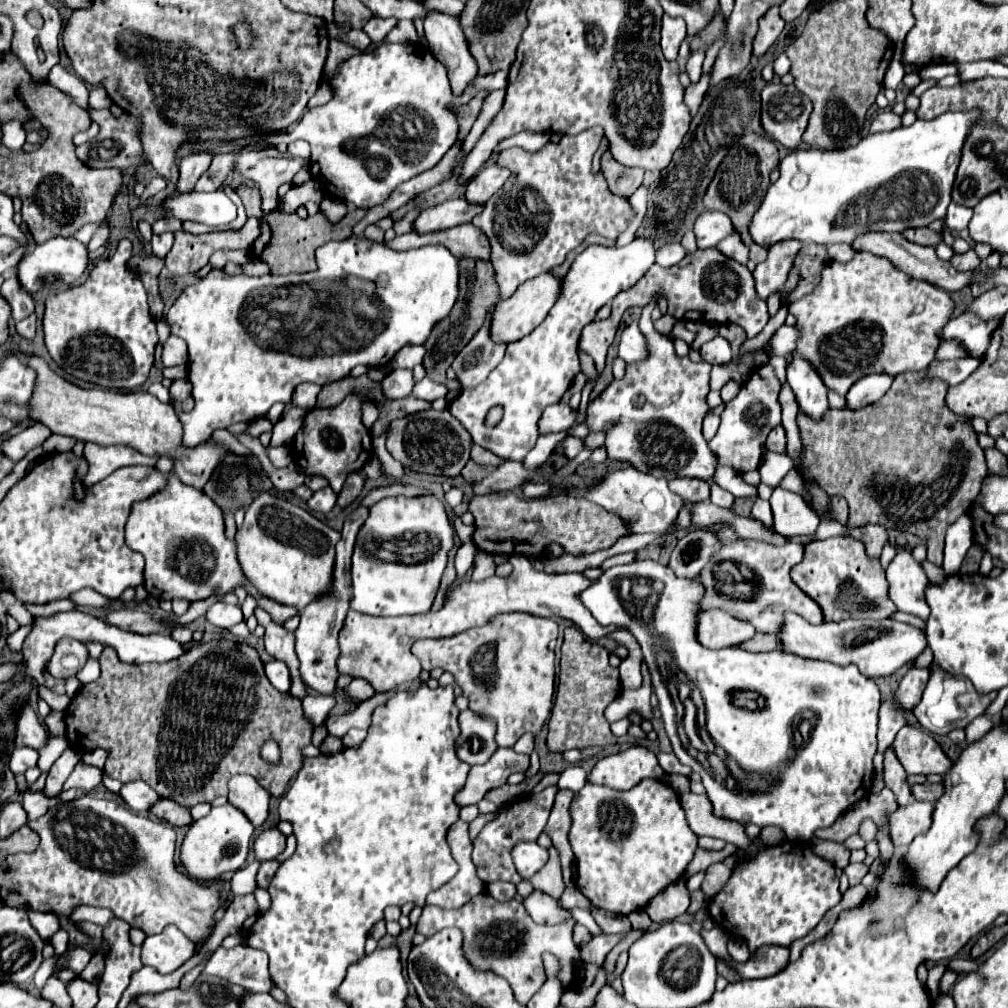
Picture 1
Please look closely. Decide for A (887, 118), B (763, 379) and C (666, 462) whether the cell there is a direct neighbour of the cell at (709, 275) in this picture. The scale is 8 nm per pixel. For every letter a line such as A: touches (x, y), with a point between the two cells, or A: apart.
A: apart
B: apart
C: touches (648, 304)

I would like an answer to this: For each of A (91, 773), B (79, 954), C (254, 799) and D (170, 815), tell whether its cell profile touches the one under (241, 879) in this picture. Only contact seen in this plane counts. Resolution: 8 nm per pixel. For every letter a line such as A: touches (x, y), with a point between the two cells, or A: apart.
A: apart
B: apart
C: apart
D: apart

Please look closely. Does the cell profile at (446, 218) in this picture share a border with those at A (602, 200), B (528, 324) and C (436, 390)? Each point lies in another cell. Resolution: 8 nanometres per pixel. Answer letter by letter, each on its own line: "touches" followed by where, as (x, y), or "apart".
A: touches (478, 214)
B: apart
C: apart

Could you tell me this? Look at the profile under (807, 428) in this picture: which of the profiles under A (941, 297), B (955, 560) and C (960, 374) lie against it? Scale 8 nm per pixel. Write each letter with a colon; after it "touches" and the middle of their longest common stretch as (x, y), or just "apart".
A: touches (910, 370)
B: touches (945, 536)
C: touches (938, 377)

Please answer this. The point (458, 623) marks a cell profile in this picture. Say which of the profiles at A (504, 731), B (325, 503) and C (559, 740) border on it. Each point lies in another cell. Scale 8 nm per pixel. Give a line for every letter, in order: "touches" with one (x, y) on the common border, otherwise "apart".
A: touches (421, 638)
B: apart
C: touches (584, 634)

